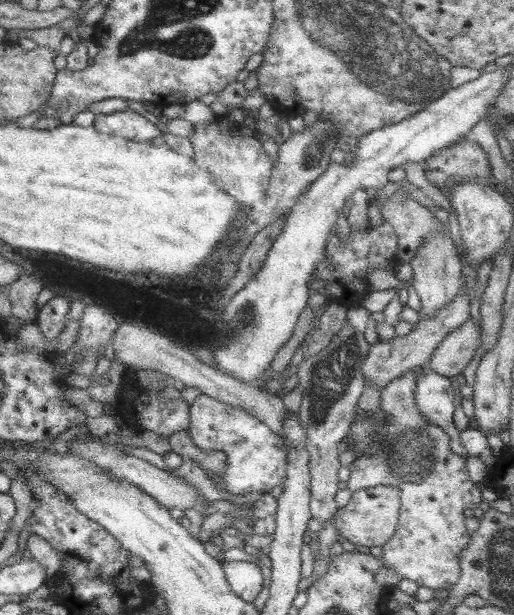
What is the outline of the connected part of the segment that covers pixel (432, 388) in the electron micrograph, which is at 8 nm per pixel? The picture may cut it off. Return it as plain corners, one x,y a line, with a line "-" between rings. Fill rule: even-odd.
426,365
419,369
414,392
418,411
424,419
436,424
448,436
452,453
466,458
466,450
459,440
459,431
453,424
455,407
452,406
452,399
456,393
449,378
434,373

